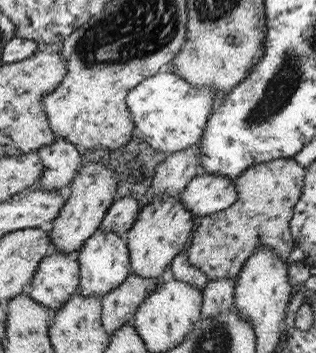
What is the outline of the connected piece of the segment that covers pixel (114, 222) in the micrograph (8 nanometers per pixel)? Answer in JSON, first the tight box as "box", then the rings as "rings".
{"box":[100,197,140,237],"rings":[[[116,197],[112,207],[101,223],[100,230],[110,230],[125,237],[137,221],[140,204],[133,197]]]}

